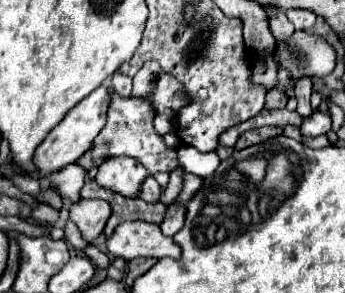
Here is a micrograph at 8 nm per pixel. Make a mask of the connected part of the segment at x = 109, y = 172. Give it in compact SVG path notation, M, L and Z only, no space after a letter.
M110 158L110 162L102 162L98 166L96 182L112 192L132 198L138 194L146 176L148 172L140 162L136 162L136 158Z

